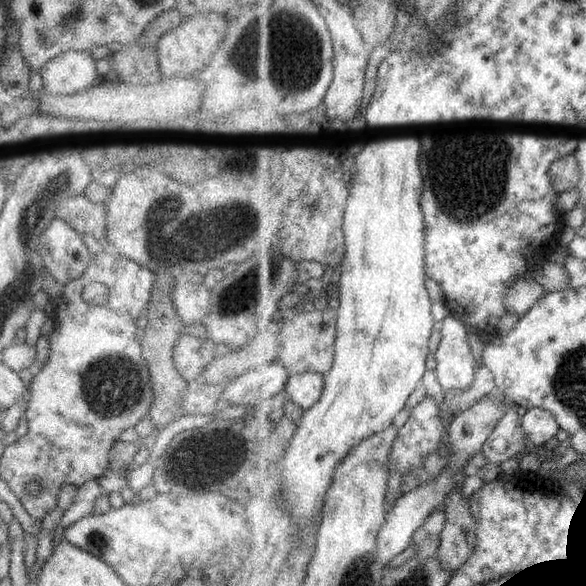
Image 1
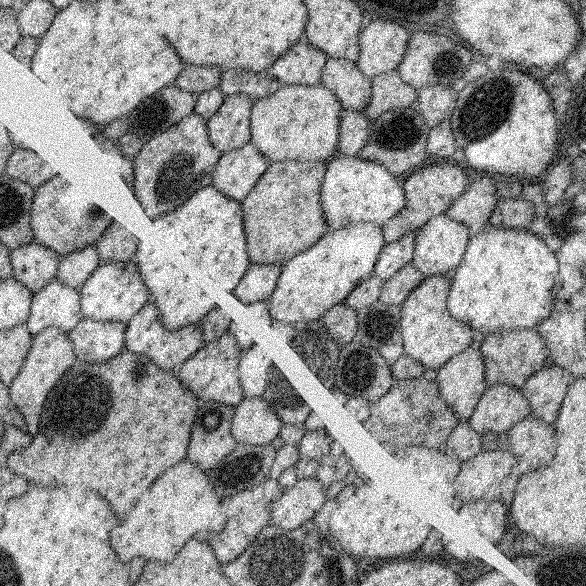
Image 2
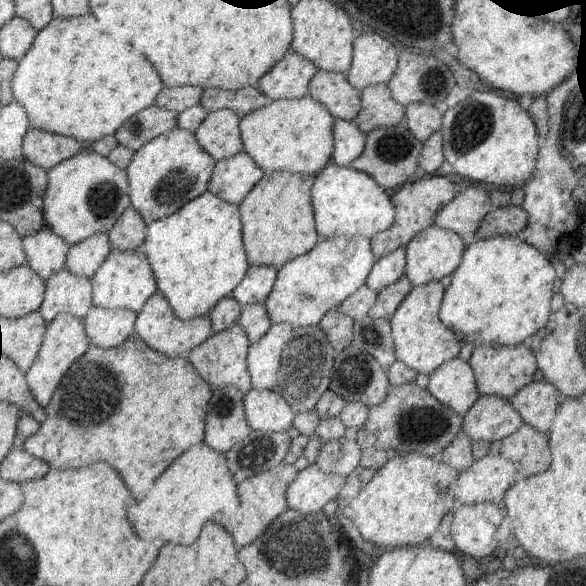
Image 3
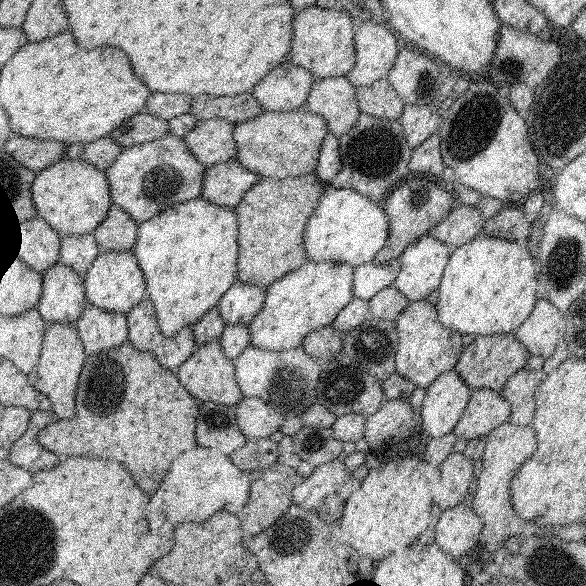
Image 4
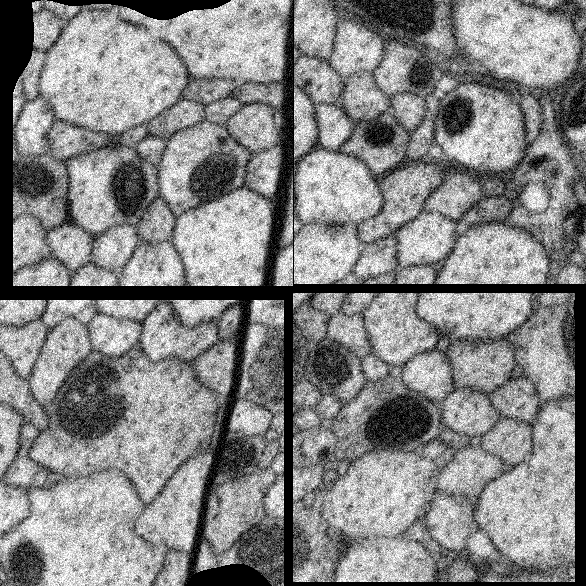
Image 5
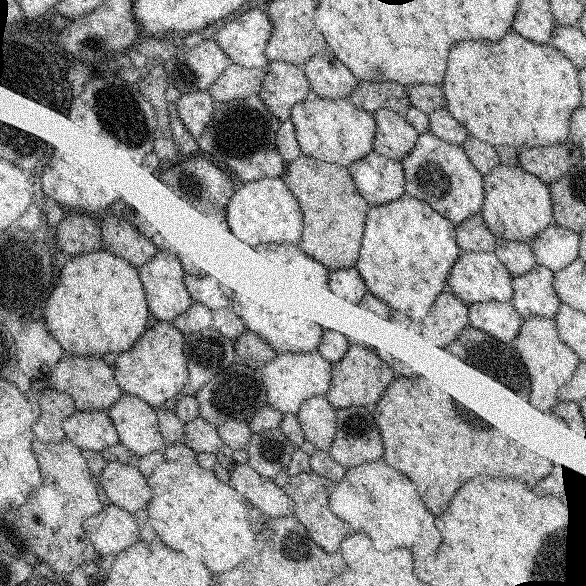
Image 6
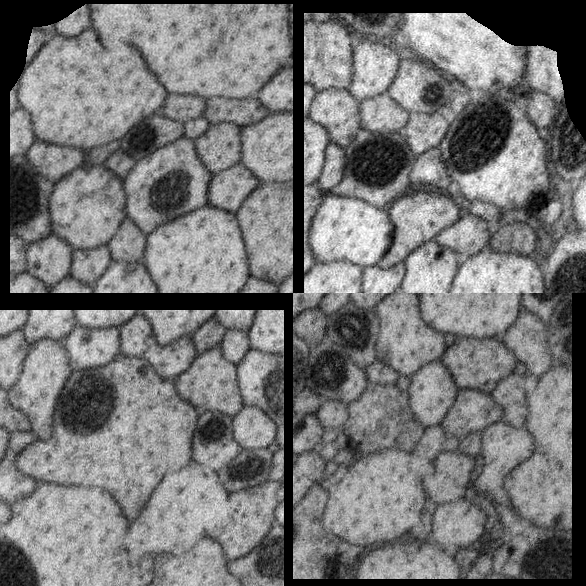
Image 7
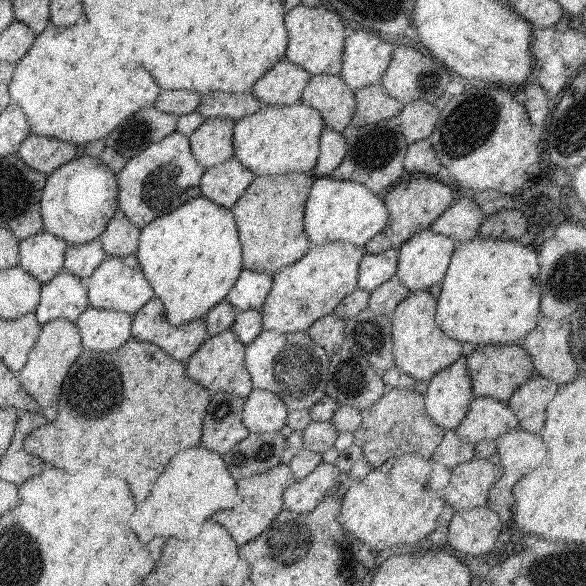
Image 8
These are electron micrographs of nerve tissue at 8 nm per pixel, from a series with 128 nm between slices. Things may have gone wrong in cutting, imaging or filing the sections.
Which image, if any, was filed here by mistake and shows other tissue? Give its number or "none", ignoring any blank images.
1

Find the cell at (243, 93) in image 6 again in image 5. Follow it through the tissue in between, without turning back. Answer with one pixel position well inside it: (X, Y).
(361, 99)

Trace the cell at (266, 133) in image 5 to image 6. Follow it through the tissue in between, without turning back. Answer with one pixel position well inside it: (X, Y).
(394, 138)

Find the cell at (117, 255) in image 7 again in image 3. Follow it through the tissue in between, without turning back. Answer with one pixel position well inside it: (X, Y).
(128, 233)

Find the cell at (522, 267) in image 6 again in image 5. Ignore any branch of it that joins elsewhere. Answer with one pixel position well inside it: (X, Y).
(111, 249)

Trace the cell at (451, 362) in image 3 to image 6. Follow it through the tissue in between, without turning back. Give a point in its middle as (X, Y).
(134, 419)

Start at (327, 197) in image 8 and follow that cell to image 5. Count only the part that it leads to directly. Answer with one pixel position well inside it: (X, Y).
(332, 189)

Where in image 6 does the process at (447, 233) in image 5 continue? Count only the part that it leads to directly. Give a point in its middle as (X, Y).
(162, 278)

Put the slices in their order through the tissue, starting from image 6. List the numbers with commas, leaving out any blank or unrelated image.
6, 4, 7, 8, 2, 3, 5

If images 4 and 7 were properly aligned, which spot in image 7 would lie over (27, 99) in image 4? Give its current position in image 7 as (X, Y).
(48, 102)

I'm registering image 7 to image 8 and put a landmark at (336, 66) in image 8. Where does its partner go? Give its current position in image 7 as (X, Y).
(347, 78)

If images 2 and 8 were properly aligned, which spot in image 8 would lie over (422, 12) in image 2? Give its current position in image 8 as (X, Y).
(408, 27)

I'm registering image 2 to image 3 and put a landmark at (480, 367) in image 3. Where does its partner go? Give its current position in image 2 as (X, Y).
(491, 355)

